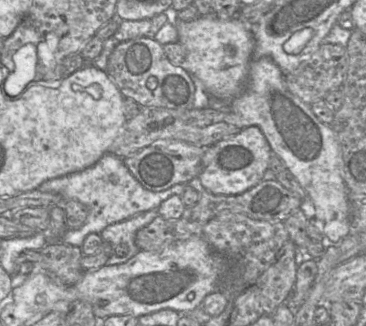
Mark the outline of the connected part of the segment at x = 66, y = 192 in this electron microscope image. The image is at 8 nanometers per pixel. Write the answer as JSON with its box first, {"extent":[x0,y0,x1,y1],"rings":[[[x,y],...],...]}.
{"extent":[38,152,188,248],"rings":[[[108,152],[94,165],[82,171],[47,180],[39,186],[38,190],[42,192],[59,194],[65,200],[79,201],[88,208],[87,219],[79,229],[67,229],[60,241],[48,241],[48,243],[64,242],[81,248],[88,234],[100,234],[111,224],[127,220],[148,210],[158,209],[161,203],[172,195],[182,196],[187,185],[188,183],[181,183],[165,191],[150,191],[132,175],[123,158]]]}

